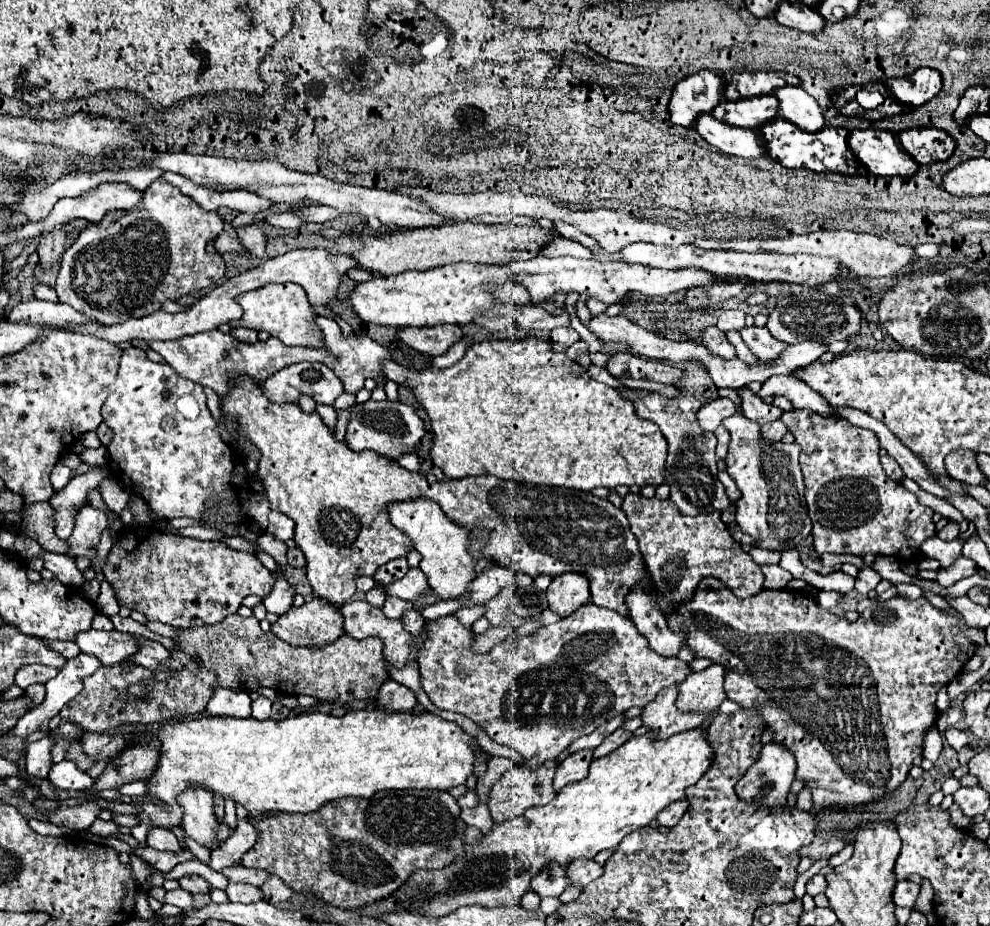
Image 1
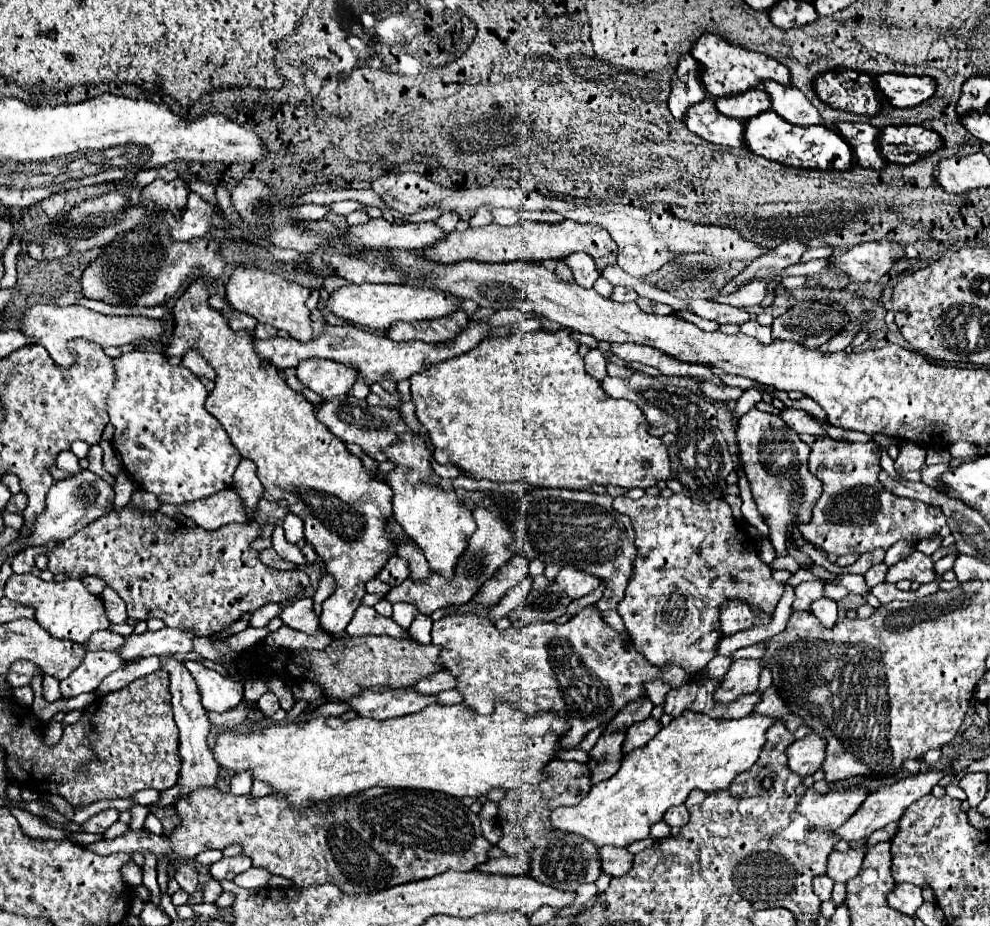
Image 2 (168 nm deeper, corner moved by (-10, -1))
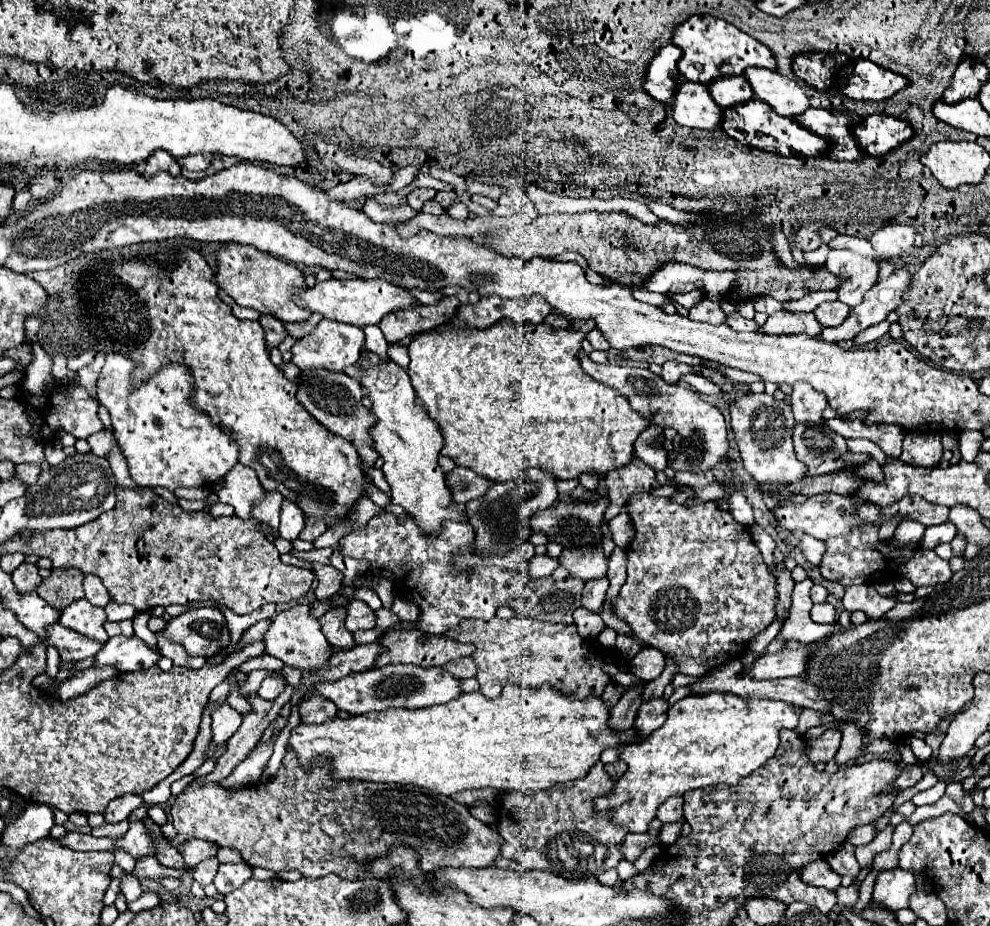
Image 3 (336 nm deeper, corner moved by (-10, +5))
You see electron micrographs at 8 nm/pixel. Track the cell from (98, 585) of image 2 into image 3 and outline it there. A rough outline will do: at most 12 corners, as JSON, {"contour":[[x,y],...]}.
{"contour":[[85,575],[85,599],[105,607],[109,593],[97,575]]}

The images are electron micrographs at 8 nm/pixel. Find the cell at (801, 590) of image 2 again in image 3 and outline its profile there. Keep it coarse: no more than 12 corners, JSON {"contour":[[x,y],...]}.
{"contour":[[811,579],[795,585],[793,605],[781,637],[801,643],[823,641],[841,625],[813,623]]}

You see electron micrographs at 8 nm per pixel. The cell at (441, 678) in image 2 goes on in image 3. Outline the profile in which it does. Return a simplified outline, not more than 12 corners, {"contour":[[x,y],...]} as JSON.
{"contour":[[471,657],[449,661],[445,669],[457,677],[475,677],[477,663]]}

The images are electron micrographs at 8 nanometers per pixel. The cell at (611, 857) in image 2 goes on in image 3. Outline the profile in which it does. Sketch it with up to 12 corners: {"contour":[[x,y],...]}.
{"contour":[[629,833],[623,855],[635,861],[647,847],[663,847],[659,837]]}

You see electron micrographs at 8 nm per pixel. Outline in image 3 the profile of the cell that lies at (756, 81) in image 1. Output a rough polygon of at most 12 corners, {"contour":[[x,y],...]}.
{"contour":[[713,15],[673,31],[679,73],[703,85],[745,67],[773,53]]}

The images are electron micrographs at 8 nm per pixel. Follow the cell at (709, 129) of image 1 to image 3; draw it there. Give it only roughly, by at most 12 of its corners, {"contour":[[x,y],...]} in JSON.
{"contour":[[677,81],[671,107],[679,125],[721,127],[723,109],[707,85]]}

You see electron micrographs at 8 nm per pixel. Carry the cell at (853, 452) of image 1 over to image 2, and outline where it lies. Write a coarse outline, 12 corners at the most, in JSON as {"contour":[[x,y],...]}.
{"contour":[[817,437],[801,533],[837,557],[939,533],[939,507],[879,481],[881,445]]}

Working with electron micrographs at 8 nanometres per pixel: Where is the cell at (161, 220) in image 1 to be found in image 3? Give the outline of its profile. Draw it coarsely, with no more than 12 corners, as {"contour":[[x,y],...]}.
{"contour":[[165,151],[149,157],[145,175],[181,173],[179,163]]}

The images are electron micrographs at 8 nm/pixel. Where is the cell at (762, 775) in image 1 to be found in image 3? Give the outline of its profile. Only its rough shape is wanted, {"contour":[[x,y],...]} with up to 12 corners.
{"contour":[[827,729],[807,741],[813,763],[831,761],[839,751],[841,731]]}

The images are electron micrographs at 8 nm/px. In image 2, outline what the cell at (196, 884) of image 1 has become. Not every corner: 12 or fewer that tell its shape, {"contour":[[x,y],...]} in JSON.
{"contour":[[181,865],[175,879],[181,889],[193,895],[197,891],[197,871],[193,865]]}

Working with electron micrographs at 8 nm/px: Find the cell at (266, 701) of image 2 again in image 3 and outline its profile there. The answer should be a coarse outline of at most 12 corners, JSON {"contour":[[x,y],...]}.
{"contour":[[271,671],[263,679],[257,695],[275,699],[285,687],[283,673]]}

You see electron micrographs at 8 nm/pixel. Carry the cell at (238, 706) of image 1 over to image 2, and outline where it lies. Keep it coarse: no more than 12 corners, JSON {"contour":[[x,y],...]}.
{"contour":[[185,667],[197,681],[207,711],[225,713],[243,701],[243,683],[205,669]]}

